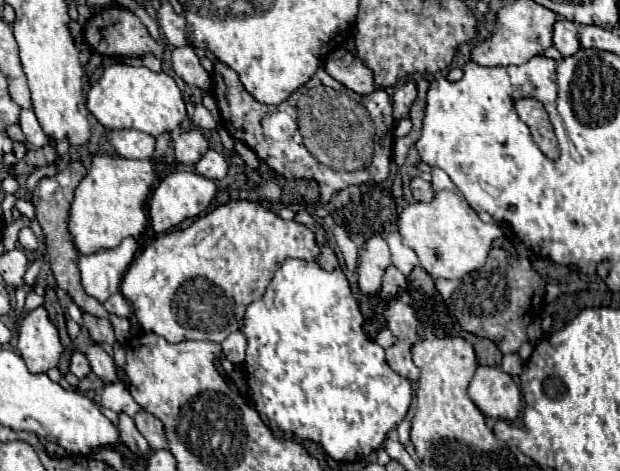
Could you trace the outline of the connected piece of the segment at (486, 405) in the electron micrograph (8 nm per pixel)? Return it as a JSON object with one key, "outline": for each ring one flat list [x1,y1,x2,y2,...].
{"outline":[[479,366,467,394,485,416,513,422,521,412,519,388,499,366]]}

